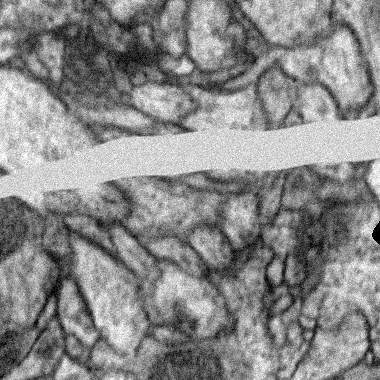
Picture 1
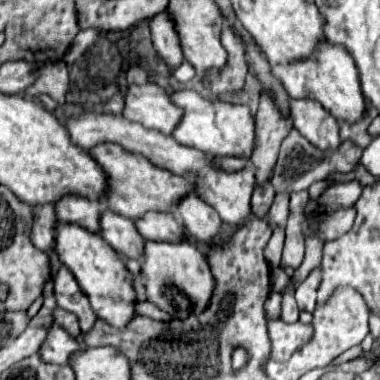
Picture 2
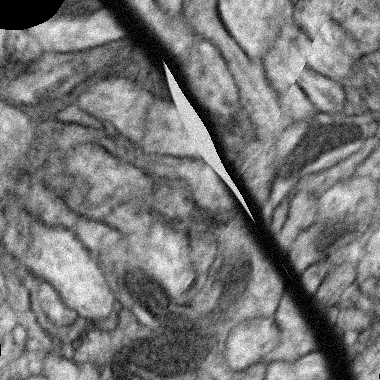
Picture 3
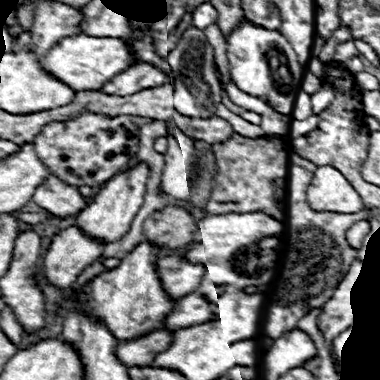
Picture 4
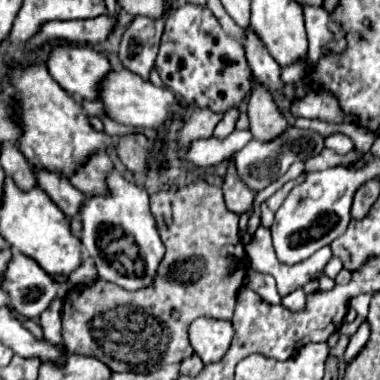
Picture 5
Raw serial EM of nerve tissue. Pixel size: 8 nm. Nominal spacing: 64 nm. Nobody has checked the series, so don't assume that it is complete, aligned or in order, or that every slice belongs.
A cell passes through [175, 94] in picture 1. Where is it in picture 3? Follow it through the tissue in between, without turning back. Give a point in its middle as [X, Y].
[115, 101]

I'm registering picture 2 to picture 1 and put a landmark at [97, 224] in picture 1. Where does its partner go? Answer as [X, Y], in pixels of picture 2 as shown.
[96, 216]

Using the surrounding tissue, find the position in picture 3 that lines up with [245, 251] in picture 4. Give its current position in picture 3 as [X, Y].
[142, 268]

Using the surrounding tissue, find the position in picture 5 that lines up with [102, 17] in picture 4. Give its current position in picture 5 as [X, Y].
[329, 37]

